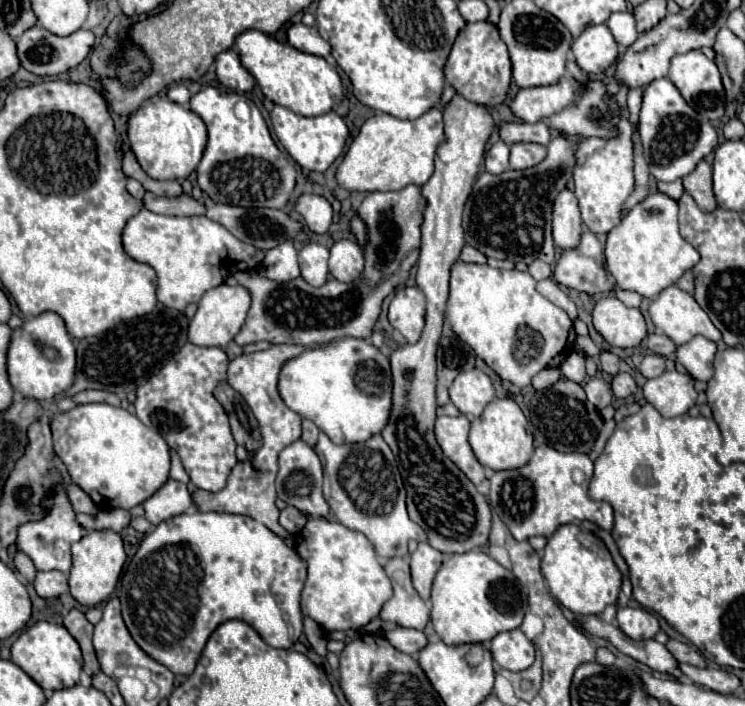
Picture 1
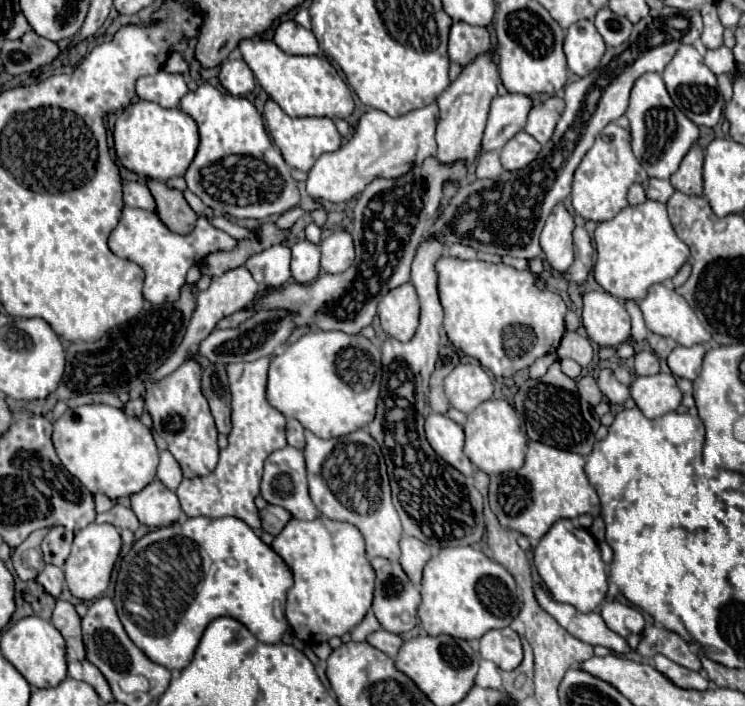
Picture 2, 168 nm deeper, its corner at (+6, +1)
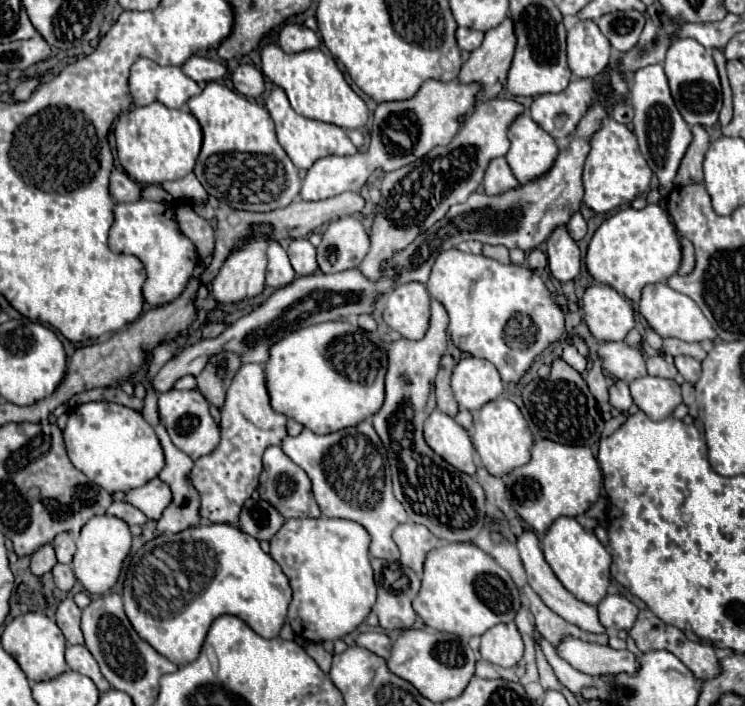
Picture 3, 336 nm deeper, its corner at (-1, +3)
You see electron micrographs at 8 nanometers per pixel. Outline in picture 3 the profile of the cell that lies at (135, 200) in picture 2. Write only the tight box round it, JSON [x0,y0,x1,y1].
[108,169,140,203]

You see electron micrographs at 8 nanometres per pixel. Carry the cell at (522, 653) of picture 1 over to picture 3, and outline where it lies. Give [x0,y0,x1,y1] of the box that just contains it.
[480,623,524,667]

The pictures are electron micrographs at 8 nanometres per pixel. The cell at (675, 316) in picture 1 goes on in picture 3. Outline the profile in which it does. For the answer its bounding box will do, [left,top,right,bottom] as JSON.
[638,283,716,343]

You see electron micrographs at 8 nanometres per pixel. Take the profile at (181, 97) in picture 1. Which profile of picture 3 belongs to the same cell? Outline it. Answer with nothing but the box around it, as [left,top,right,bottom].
[128,57,202,109]

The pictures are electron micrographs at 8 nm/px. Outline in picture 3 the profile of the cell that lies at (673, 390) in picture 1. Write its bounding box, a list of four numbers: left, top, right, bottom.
[628,375,682,421]

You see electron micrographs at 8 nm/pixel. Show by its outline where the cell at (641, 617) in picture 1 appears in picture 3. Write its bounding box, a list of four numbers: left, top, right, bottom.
[598,595,638,629]

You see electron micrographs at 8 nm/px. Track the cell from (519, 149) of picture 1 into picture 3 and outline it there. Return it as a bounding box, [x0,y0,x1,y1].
[506,113,560,185]

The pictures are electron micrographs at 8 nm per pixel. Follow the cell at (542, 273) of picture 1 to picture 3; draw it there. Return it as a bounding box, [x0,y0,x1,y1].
[526,249,548,271]

